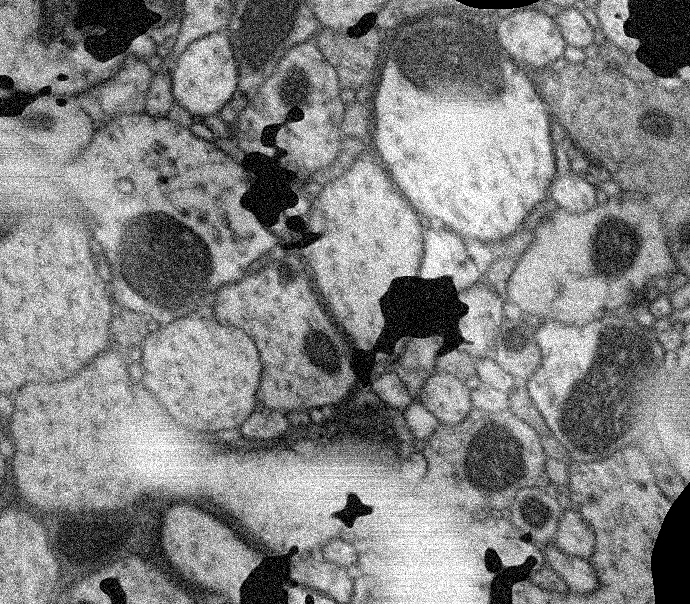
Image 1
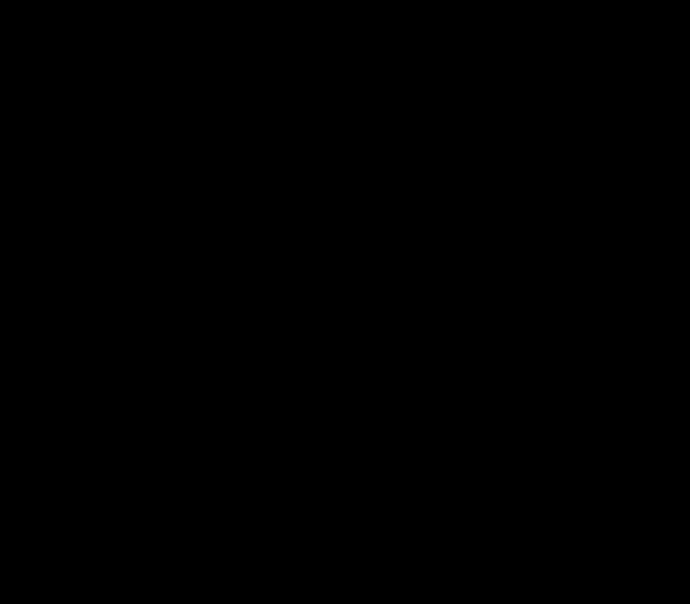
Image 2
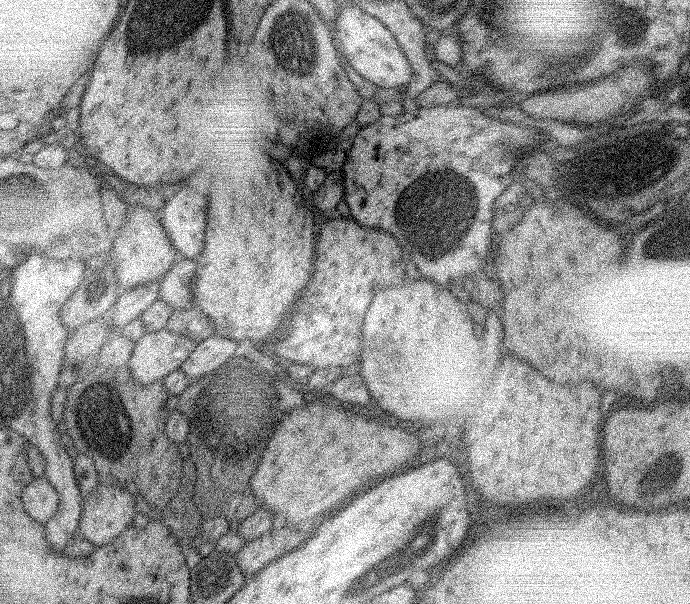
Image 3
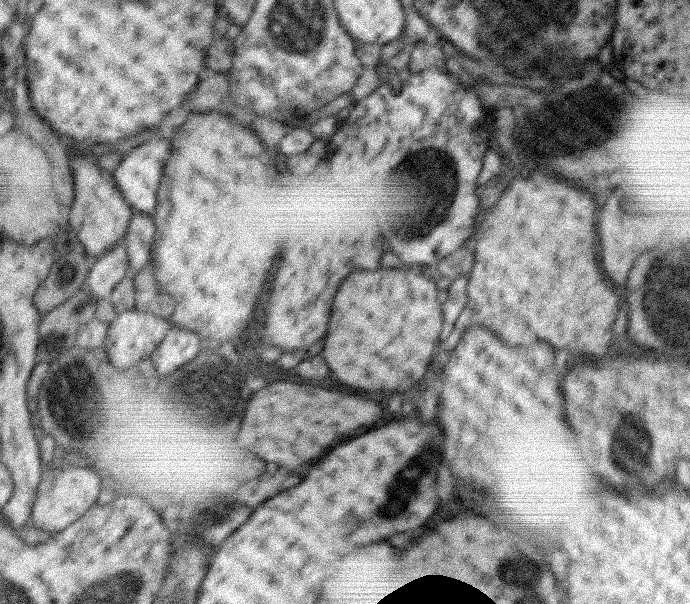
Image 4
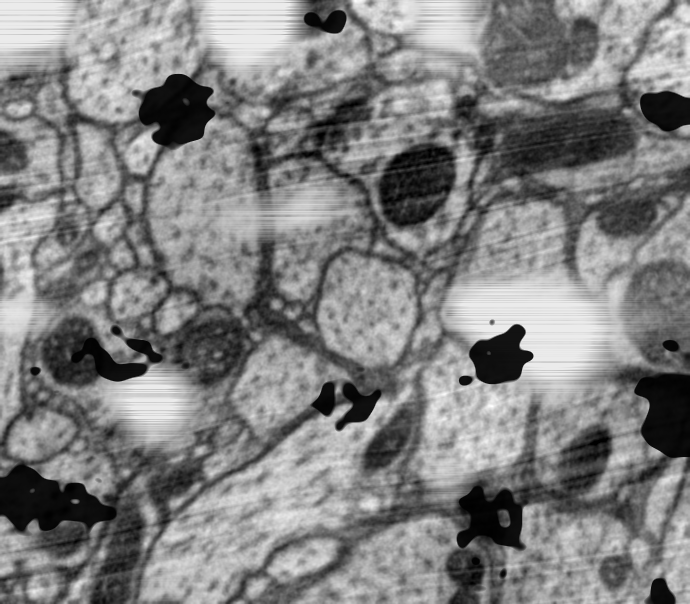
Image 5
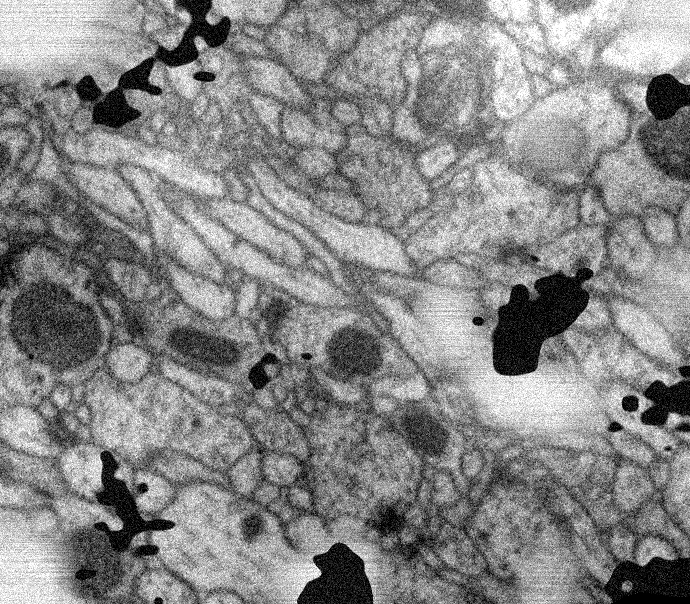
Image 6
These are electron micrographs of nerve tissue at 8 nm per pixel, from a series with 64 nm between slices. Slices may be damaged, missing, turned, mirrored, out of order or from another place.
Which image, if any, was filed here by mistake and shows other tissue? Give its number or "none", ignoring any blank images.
6

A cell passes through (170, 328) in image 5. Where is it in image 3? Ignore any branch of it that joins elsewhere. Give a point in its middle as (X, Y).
(211, 352)

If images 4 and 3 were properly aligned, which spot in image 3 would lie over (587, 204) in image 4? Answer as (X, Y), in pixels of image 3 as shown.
(613, 252)

